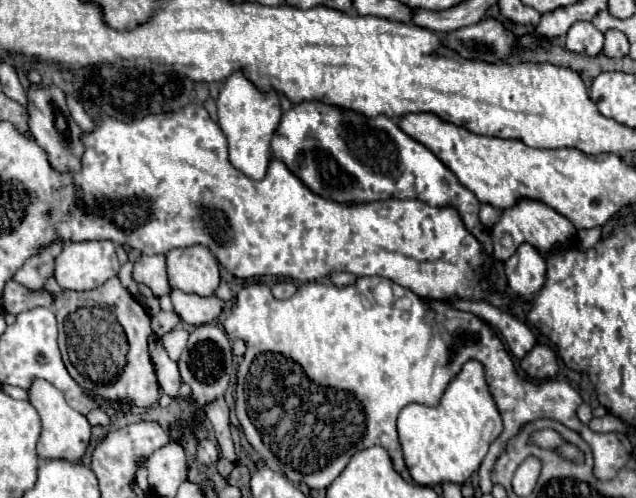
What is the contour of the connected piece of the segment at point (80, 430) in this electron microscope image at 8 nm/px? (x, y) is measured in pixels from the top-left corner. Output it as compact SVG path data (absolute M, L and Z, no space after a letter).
M34 380L28 394L30 394L30 404L38 410L40 418L42 418L42 434L40 434L40 440L38 440L38 456L42 460L82 462L82 458L86 454L86 444L84 442L90 442L90 424L88 424L88 420L80 412L70 408L66 404L62 392L58 392L58 388L48 384L46 380Z

